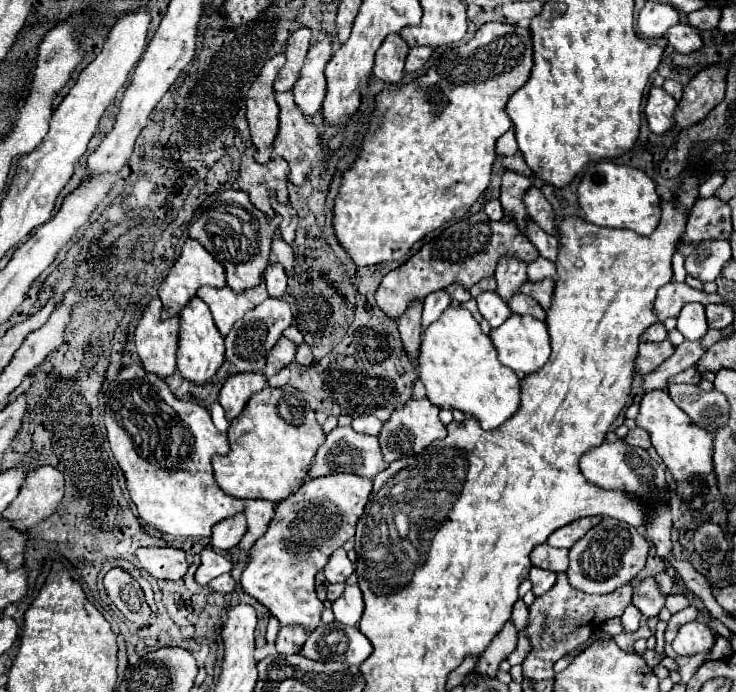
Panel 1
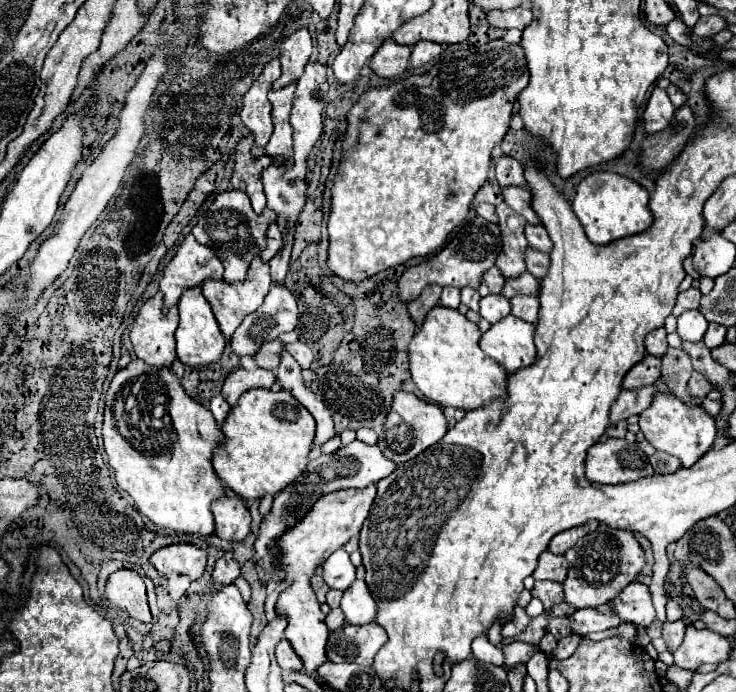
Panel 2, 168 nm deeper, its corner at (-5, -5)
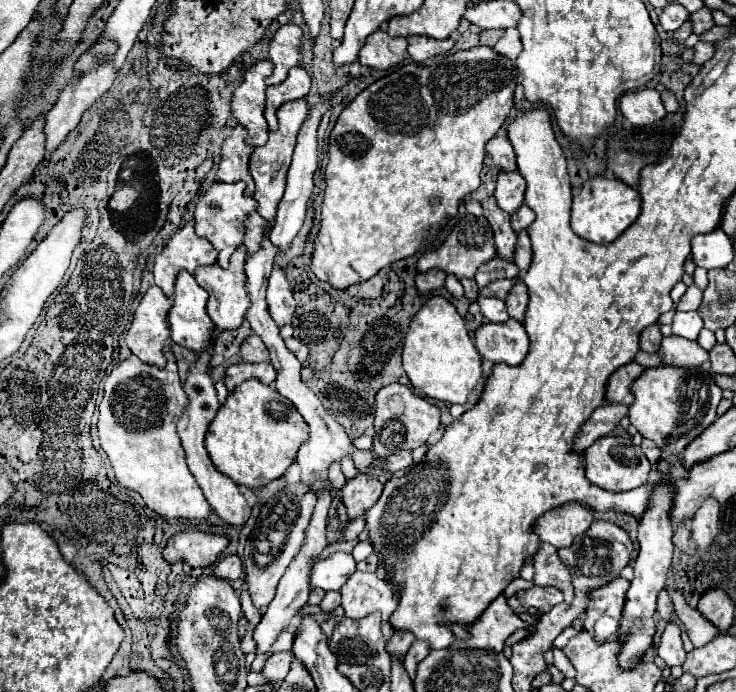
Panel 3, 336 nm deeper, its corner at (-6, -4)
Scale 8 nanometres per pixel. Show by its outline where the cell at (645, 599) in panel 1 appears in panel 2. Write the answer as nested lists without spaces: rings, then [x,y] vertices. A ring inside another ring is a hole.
[[[631,582],[627,588],[623,588],[623,592],[619,592],[619,596],[609,602],[609,606],[623,622],[631,622],[641,628],[649,626],[655,620],[649,588],[641,582]]]

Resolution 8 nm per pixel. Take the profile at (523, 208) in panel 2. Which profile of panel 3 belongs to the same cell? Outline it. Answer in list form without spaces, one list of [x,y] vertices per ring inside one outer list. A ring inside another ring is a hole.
[[[518,171],[500,173],[496,179],[494,197],[496,197],[496,203],[500,209],[514,215],[524,203],[524,191],[526,191],[526,183]]]

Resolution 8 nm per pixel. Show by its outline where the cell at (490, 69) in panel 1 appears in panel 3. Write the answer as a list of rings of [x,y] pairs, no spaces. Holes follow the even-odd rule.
[[[472,47],[466,51],[458,51],[454,55],[438,55],[438,57],[434,57],[434,61],[424,63],[424,65],[410,63],[410,65],[398,67],[390,75],[386,75],[386,77],[378,79],[376,83],[372,83],[370,87],[366,87],[350,105],[346,105],[346,109],[340,113],[340,117],[330,133],[330,145],[328,145],[330,161],[326,165],[326,193],[324,193],[324,201],[322,201],[322,227],[316,237],[316,249],[314,249],[312,263],[310,263],[312,273],[318,279],[328,281],[332,287],[346,289],[354,283],[362,283],[362,281],[374,277],[382,267],[418,253],[428,243],[430,227],[434,227],[434,235],[436,235],[442,231],[442,227],[446,227],[448,221],[454,221],[458,217],[460,201],[468,193],[472,193],[480,187],[480,171],[482,171],[482,161],[486,157],[484,147],[510,117],[510,111],[514,107],[514,89],[518,85],[516,77],[518,77],[518,71],[512,69],[512,61],[508,57],[496,53],[492,47]]]

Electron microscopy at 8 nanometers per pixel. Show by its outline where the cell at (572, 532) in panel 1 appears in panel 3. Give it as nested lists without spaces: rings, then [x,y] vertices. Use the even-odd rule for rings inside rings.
[[[568,503],[536,521],[536,533],[540,541],[552,543],[556,549],[570,547],[574,537],[582,535],[592,525],[592,511],[584,505]]]

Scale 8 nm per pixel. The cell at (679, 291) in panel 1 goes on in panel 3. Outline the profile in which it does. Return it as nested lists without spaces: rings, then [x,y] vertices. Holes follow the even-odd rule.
[[[690,285],[688,291],[682,295],[682,299],[678,301],[676,311],[694,311],[698,309],[700,301],[702,301],[702,291],[696,285]]]

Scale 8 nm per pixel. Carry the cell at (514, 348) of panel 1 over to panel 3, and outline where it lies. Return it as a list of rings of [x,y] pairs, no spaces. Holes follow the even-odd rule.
[[[508,319],[504,323],[486,323],[474,333],[478,353],[492,363],[520,365],[528,355],[530,339],[520,321]]]

